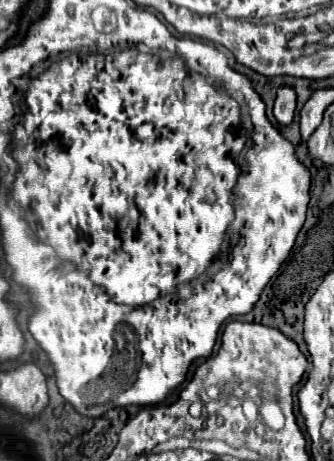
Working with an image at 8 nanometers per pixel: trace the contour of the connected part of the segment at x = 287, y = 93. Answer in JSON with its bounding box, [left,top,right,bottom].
[274,86,296,126]

